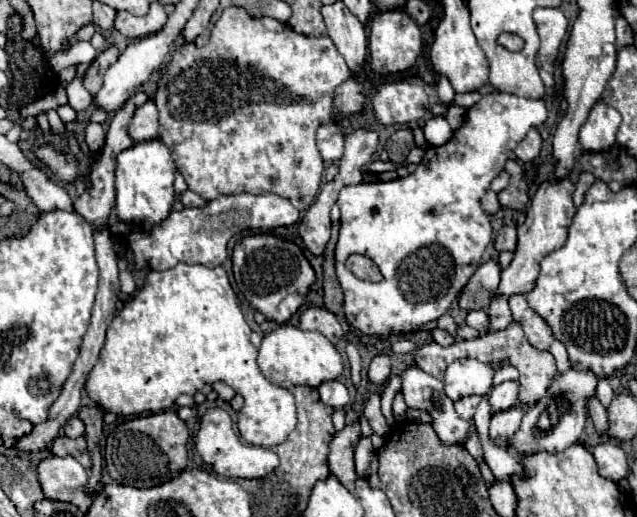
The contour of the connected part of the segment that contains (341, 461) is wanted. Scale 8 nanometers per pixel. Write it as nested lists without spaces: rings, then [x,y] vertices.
[[[359,424],[345,426],[337,432],[329,444],[329,470],[337,476],[337,480],[353,494],[355,492],[355,466],[353,466],[353,446],[361,436]]]

